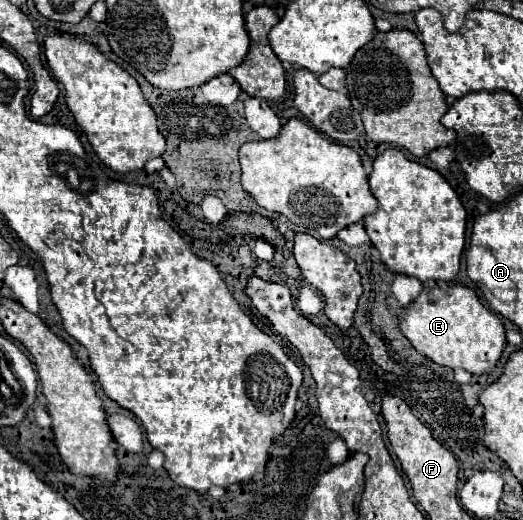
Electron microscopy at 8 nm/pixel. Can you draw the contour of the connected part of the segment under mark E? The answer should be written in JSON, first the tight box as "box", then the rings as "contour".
{"box":[399,284,505,374],"contour":[[[465,284],[423,288],[421,294],[405,306],[399,330],[407,336],[413,348],[429,360],[447,368],[463,368],[471,374],[485,374],[487,370],[493,370],[505,348],[503,322],[491,314],[481,304],[475,290]]]}

